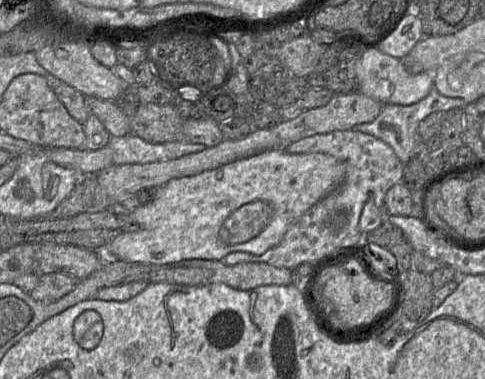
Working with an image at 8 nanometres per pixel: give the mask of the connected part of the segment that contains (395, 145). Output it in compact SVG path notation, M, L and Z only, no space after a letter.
M434 87L429 94L412 105L383 104L378 117L369 123L358 124L351 130L363 132L381 139L392 147L403 164L409 162L414 156L425 151L425 142L418 133L419 124L434 112L447 112L452 109L464 109L466 103L461 98L447 97L439 93Z

